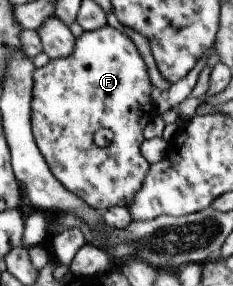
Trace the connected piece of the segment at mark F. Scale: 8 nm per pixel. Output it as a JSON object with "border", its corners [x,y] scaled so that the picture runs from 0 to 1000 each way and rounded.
{"border":[[[464,87],[361,108],[322,133],[296,196],[215,206],[137,259],[129,448],[163,531],[210,601],[288,671],[433,748],[472,724],[554,720],[639,594],[601,510],[622,441],[682,402],[648,346],[657,283],[579,154]]]}

